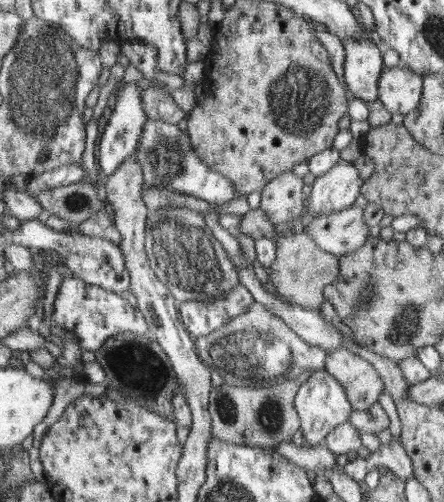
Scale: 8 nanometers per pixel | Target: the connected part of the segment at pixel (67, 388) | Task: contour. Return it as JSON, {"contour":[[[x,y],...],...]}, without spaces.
{"contour":[[[29,360],[25,366],[25,370],[31,373],[33,377],[39,377],[57,385],[55,403],[51,406],[51,411],[49,411],[47,419],[45,419],[41,425],[37,425],[37,429],[35,429],[35,433],[33,433],[34,437],[32,437],[29,443],[31,461],[34,462],[41,460],[40,447],[42,446],[42,440],[47,430],[60,420],[66,412],[66,409],[79,397],[89,395],[99,397],[101,395],[106,395],[109,384],[79,384],[69,373],[50,372],[32,360]]]}

